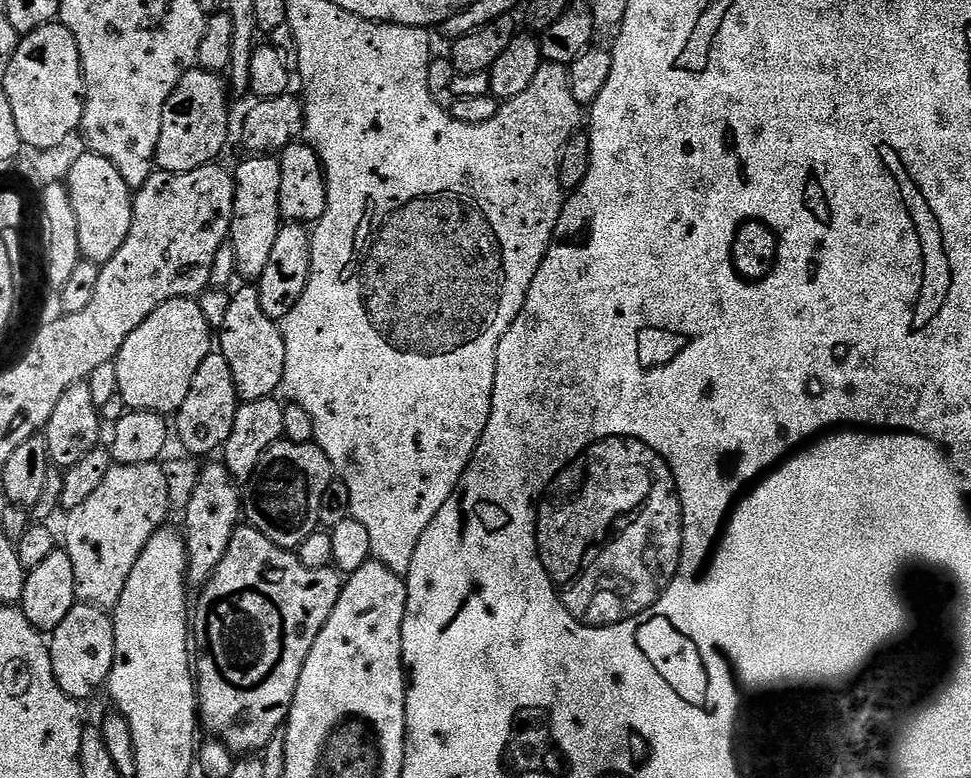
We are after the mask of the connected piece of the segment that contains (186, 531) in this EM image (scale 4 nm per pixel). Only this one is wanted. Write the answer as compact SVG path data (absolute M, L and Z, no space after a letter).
M223 463L203 465L199 469L199 480L190 495L182 527L184 549L188 551L187 579L193 585L196 583L196 586L202 586L212 577L212 571L224 557L232 531L238 527L242 516L242 496L238 488L236 492L235 486L234 478L229 475Z

